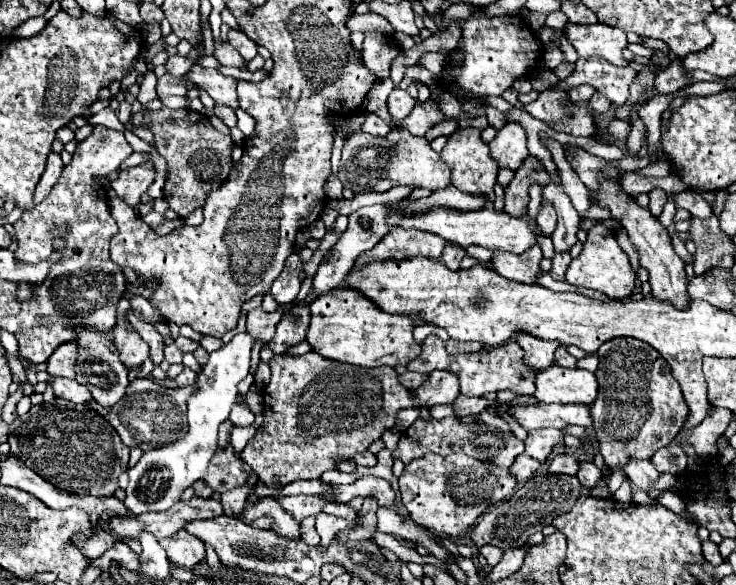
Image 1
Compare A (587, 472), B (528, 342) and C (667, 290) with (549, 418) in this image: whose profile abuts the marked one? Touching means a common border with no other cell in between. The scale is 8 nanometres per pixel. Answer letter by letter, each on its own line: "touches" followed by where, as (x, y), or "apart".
A: apart
B: apart
C: apart

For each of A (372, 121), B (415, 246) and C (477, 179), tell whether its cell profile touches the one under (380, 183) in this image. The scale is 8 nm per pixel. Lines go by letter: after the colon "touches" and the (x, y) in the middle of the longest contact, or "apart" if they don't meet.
A: touches (375, 135)
B: apart
C: touches (446, 165)

